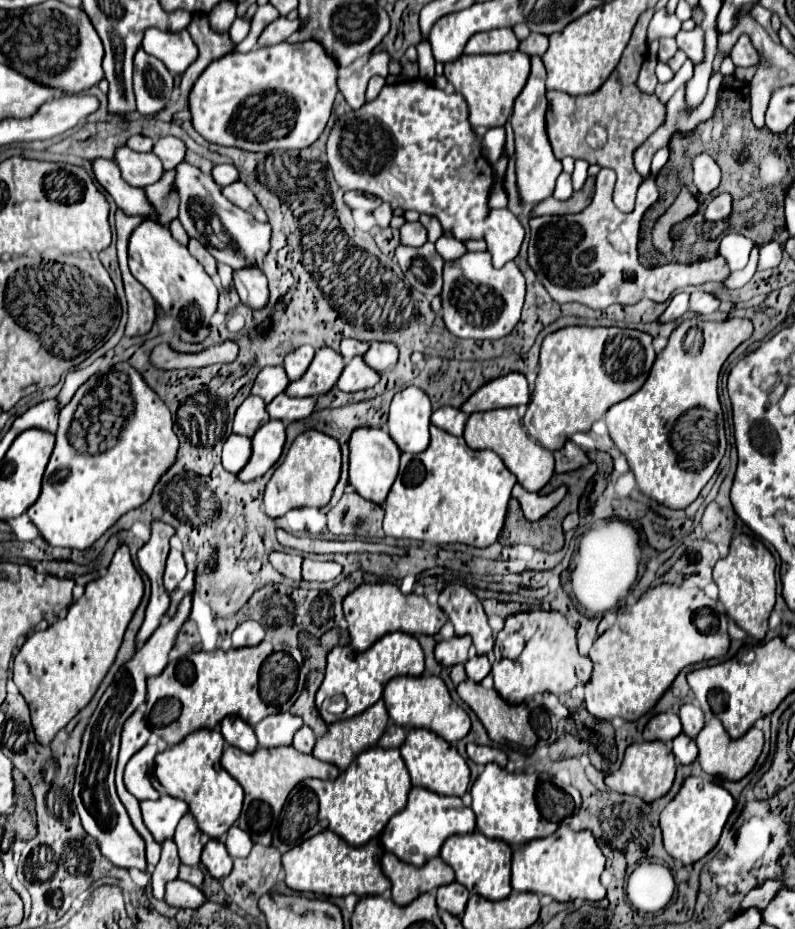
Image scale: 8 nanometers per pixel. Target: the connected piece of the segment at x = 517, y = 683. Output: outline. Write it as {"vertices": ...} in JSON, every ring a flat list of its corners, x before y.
{"vertices":[[519,612,511,614,505,620,503,630,495,638,495,662,491,676,495,680,495,690,503,700,509,704,521,704,525,698,539,694,539,692,553,692,553,694,563,694,573,690,577,684,587,682,591,678,591,660,589,656,581,656,577,650,577,632,575,628,567,622,565,614,561,612]]}

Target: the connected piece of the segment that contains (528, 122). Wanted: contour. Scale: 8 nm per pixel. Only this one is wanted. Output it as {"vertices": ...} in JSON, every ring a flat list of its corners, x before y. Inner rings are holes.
{"vertices":[[531,58,531,74,523,88,523,92,515,100,511,126,515,132,515,172,517,172,517,190,523,204,539,204,549,198,555,190,555,182,563,172,561,162,555,158,551,144,545,136,545,112,547,112,547,98,545,98,545,66,541,58]]}

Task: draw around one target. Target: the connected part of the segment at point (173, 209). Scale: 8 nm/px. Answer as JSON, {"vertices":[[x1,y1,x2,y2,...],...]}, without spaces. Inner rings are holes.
{"vertices":[[173,170,165,172,159,182,145,188,145,194,153,206,153,218,163,226,169,226,177,218,177,192,173,188]]}

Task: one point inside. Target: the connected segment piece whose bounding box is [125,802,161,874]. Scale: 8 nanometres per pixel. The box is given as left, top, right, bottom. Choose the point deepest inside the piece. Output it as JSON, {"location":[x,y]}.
{"location":[153,849]}

